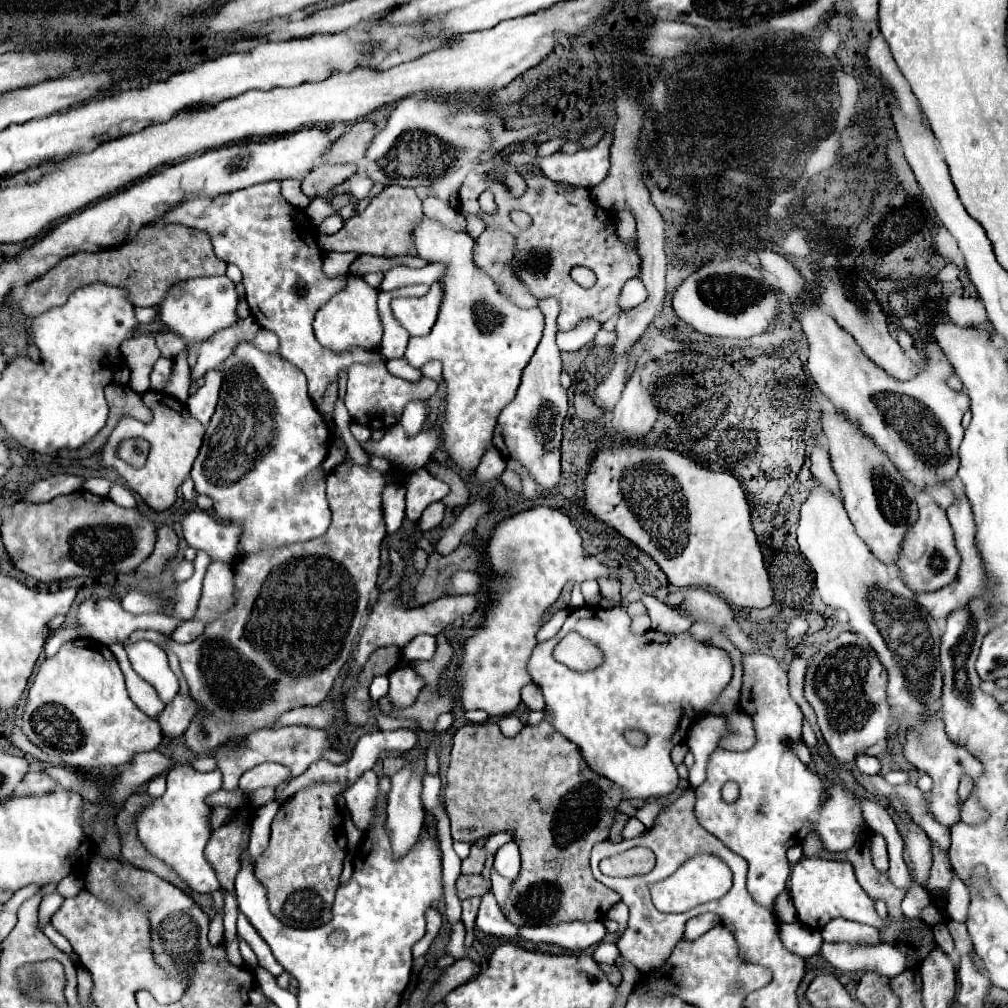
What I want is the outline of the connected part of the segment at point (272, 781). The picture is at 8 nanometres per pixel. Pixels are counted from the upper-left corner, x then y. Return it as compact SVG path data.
M263 763L257 765L255 769L249 769L247 773L241 775L239 789L251 793L261 787L273 787L277 789L281 783L285 783L291 777L291 771L285 765L279 763Z

